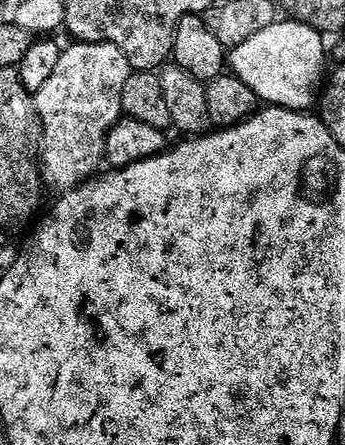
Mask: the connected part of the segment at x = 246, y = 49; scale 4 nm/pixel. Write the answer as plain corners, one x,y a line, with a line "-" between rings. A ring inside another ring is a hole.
283,19
230,50
227,63
232,76
246,83
260,102
272,108
308,112
316,102
314,85
325,67
323,41
324,36
310,25

